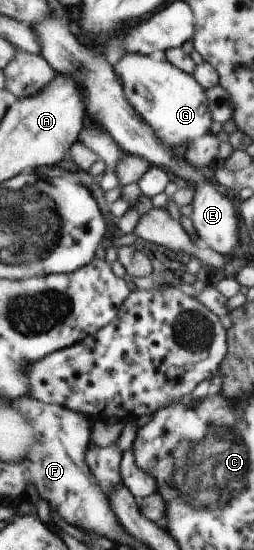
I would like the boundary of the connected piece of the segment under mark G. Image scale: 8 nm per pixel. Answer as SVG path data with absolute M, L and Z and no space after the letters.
M120 54L111 60L112 71L127 104L157 136L159 142L174 148L209 133L212 118L206 109L205 91L191 74L175 68L167 60L156 61L145 54Z

